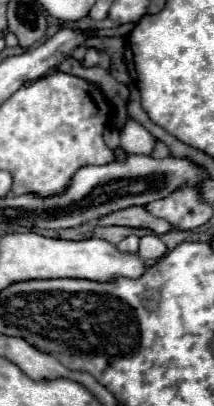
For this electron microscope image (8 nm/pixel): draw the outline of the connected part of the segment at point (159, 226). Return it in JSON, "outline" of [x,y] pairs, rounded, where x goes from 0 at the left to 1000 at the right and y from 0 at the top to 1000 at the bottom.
{"outline":[[[631,507],[631,512],[584,512],[528,527],[500,527],[481,537],[453,542],[463,557],[612,557],[612,562],[696,562],[724,576],[780,576],[780,571],[818,571],[827,562],[808,552],[790,552],[762,537],[715,532],[706,522],[687,522],[687,512]]]}

